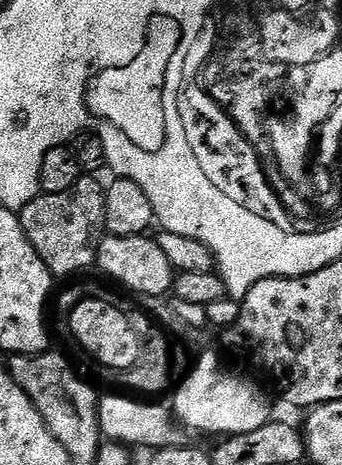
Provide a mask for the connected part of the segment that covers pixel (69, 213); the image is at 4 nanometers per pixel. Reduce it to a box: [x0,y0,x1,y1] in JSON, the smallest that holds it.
[18,176,107,279]

